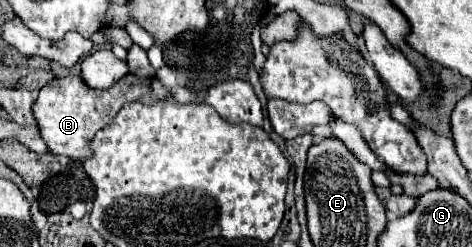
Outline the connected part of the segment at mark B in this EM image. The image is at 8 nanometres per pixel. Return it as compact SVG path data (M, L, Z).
M132 73L124 75L114 87L106 91L94 91L82 83L78 75L68 77L56 77L48 85L44 85L38 93L38 99L34 103L34 115L38 119L38 127L42 133L42 139L46 141L48 149L54 155L68 155L72 159L88 159L92 155L90 141L94 139L96 131L112 123L116 113L130 101L148 103L152 93L152 81L140 79Z

